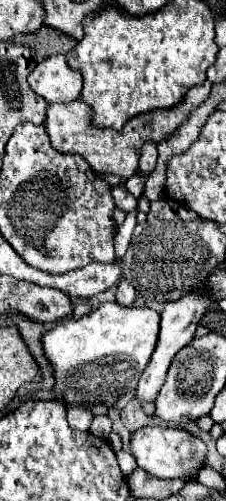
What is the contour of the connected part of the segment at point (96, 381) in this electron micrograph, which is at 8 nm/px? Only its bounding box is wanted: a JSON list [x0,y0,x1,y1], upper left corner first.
[41,303,159,407]

